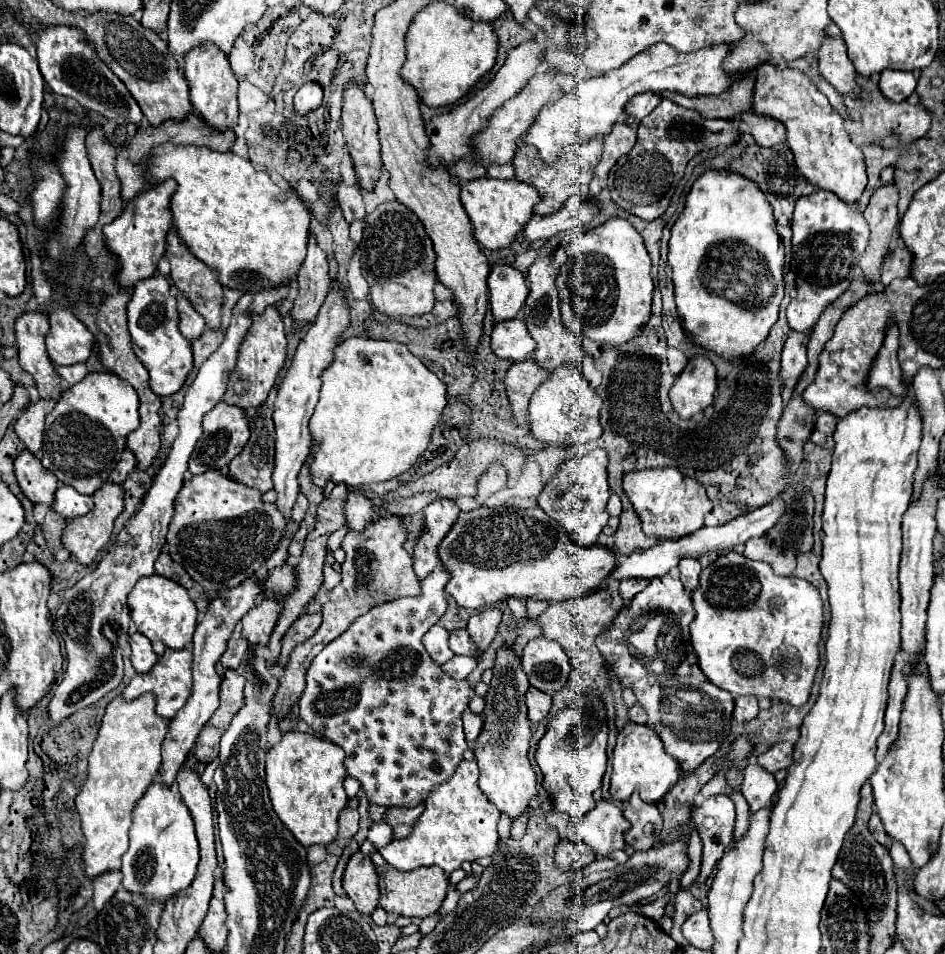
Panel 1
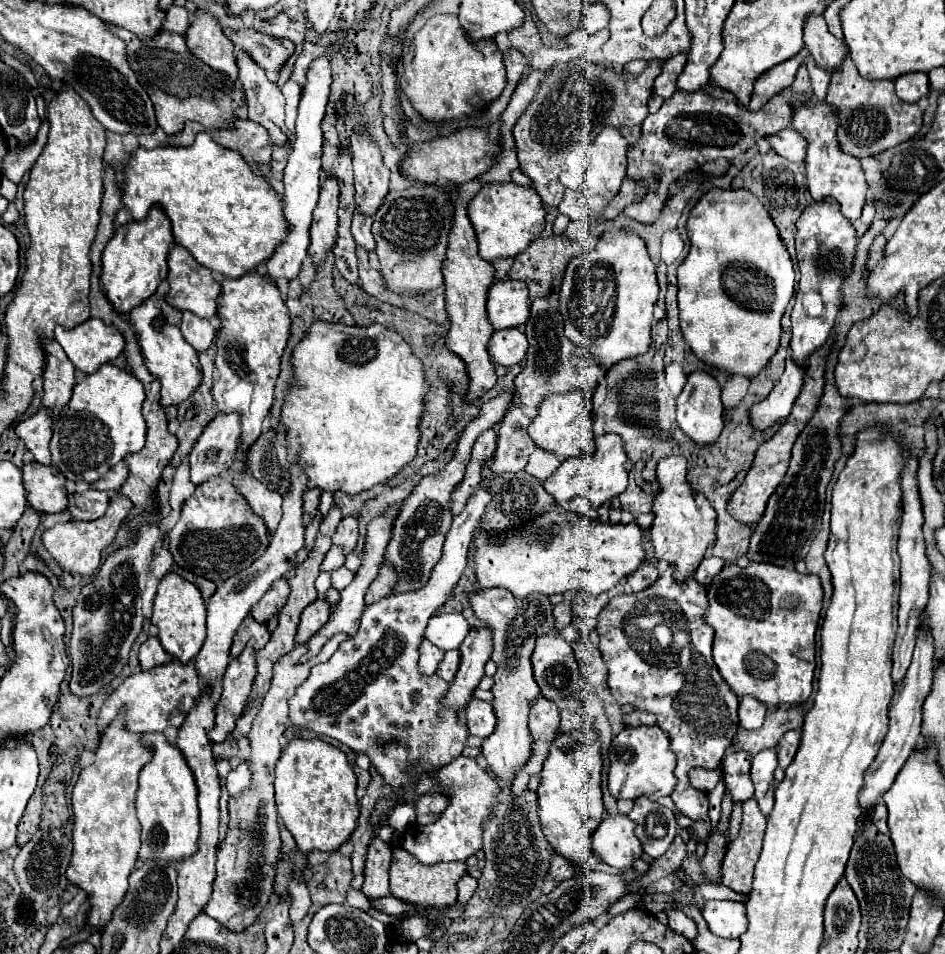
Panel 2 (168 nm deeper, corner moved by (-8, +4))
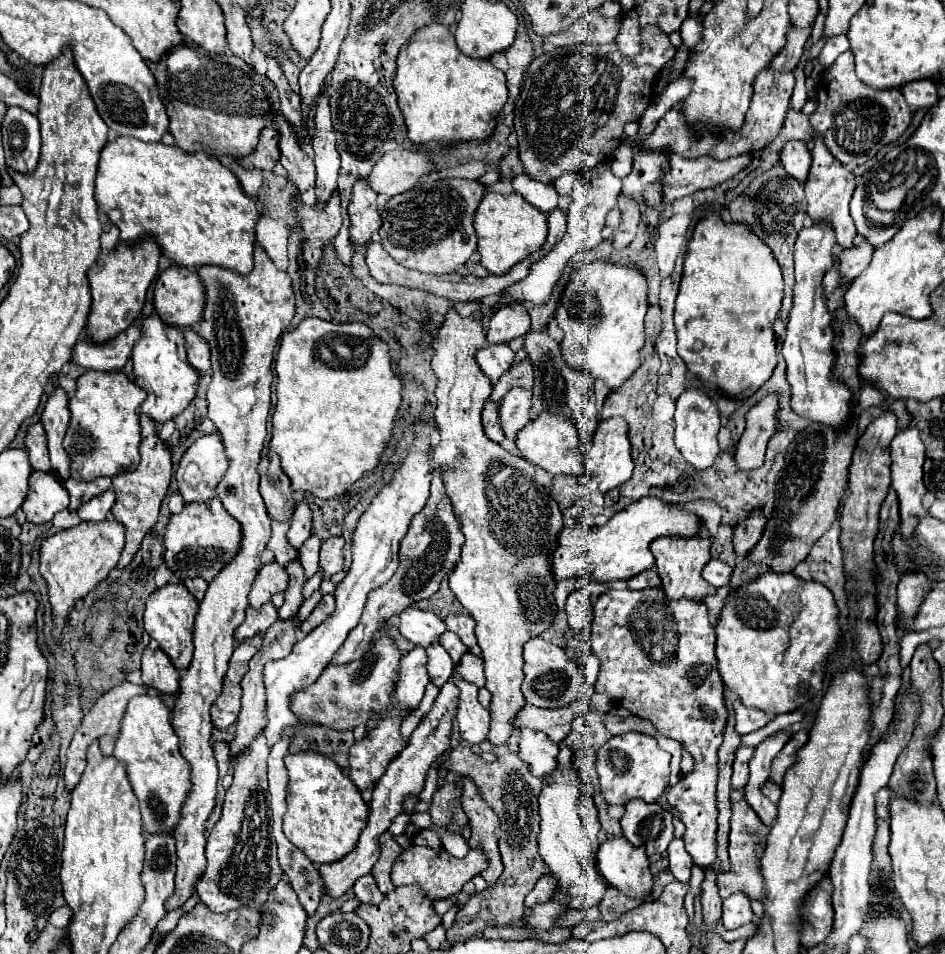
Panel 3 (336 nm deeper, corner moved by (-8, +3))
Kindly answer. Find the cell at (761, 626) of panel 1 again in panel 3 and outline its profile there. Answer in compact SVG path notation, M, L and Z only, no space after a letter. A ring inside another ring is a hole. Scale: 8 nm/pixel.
M764 573L748 585L732 589L724 607L718 613L716 631L716 659L720 677L732 693L736 693L746 707L756 707L772 713L790 713L812 699L822 689L824 663L828 653L836 649L840 627L834 597L826 585L818 581L804 581L794 573Z

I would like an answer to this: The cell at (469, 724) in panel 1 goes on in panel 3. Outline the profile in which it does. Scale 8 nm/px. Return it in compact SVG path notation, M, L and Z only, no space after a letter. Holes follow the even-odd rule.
M458 677L458 689L460 703L456 721L460 727L460 735L468 743L482 743L490 731L490 711L480 705L476 685L470 685Z

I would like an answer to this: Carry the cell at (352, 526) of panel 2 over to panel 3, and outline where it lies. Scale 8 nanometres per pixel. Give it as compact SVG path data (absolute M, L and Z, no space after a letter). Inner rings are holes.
M336 535L326 541L322 541L320 549L320 569L324 571L326 577L338 573L344 569L344 537Z

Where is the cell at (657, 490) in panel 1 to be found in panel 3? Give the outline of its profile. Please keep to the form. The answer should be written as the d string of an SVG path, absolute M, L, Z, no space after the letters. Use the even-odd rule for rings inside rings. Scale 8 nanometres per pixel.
M700 521L698 535L694 535L694 537L660 537L650 545L650 549L656 559L658 575L662 579L662 589L668 599L680 599L680 597L706 599L708 593L716 591L702 579L702 569L710 561L710 533L708 533L704 521Z

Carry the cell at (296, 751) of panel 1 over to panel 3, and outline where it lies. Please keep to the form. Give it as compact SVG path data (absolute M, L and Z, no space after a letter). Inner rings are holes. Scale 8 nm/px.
M318 751L290 753L284 757L284 765L288 769L284 835L302 849L312 863L332 863L342 859L354 849L360 831L366 827L366 801L338 763Z

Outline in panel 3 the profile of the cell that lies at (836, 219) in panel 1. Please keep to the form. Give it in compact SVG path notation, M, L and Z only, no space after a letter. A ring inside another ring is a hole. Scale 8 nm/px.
M818 221L812 227L804 227L798 233L794 249L796 285L794 285L794 307L786 329L786 341L782 355L788 365L788 383L792 391L792 409L806 419L840 425L850 417L850 391L832 379L832 315L826 307L826 295L822 279L834 263L832 249L836 245L836 233L830 221Z

